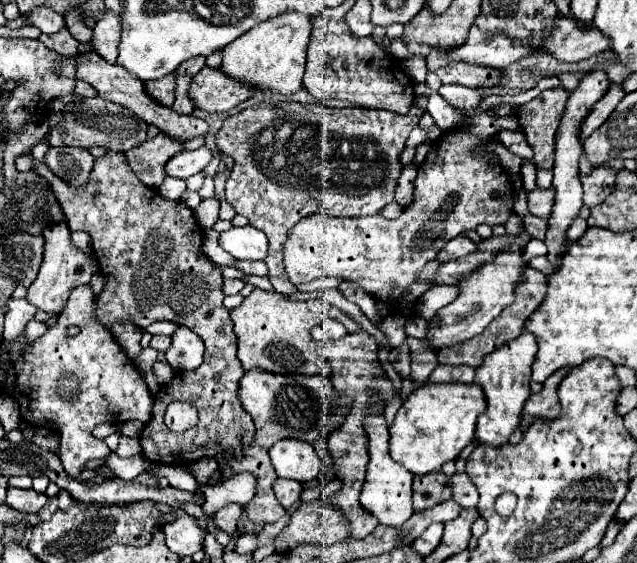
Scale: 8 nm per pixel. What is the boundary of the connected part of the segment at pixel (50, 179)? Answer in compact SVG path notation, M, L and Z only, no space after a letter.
M118 152L96 158L90 178L82 188L74 188L54 176L44 162L34 160L32 170L50 184L68 228L84 230L92 238L94 256L106 278L106 286L96 298L96 316L104 326L120 320L146 328L156 320L168 320L190 328L204 340L206 352L202 366L192 372L176 372L164 386L170 400L188 400L196 406L198 424L176 434L166 430L164 420L152 414L140 434L142 454L152 462L188 466L204 456L216 458L226 452L236 474L250 472L256 478L256 494L242 506L242 512L246 512L250 522L260 526L276 522L286 512L272 492L272 482L278 476L270 464L268 450L254 446L252 420L248 420L248 414L240 408L240 400L236 400L236 384L244 368L236 358L230 310L222 306L222 276L202 252L202 228L194 212L184 202L166 200L152 194L152 188L144 188L144 184L132 176L124 154Z

